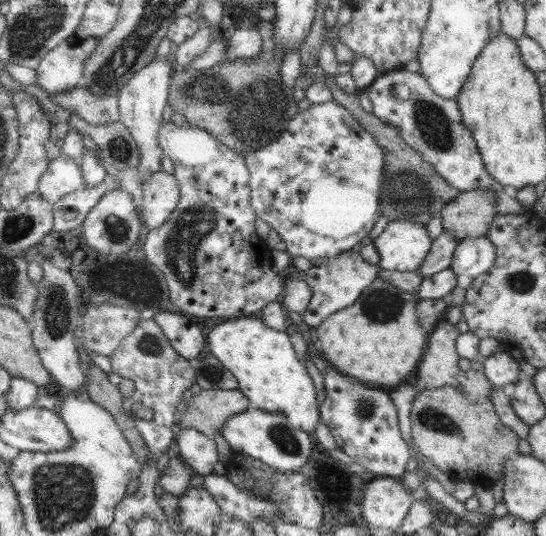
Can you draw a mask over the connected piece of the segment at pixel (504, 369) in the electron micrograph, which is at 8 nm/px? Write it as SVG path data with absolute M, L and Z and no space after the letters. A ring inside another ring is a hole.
M509 348L481 360L484 364L484 374L494 387L499 388L508 383L516 383L522 376L520 363L514 360Z

